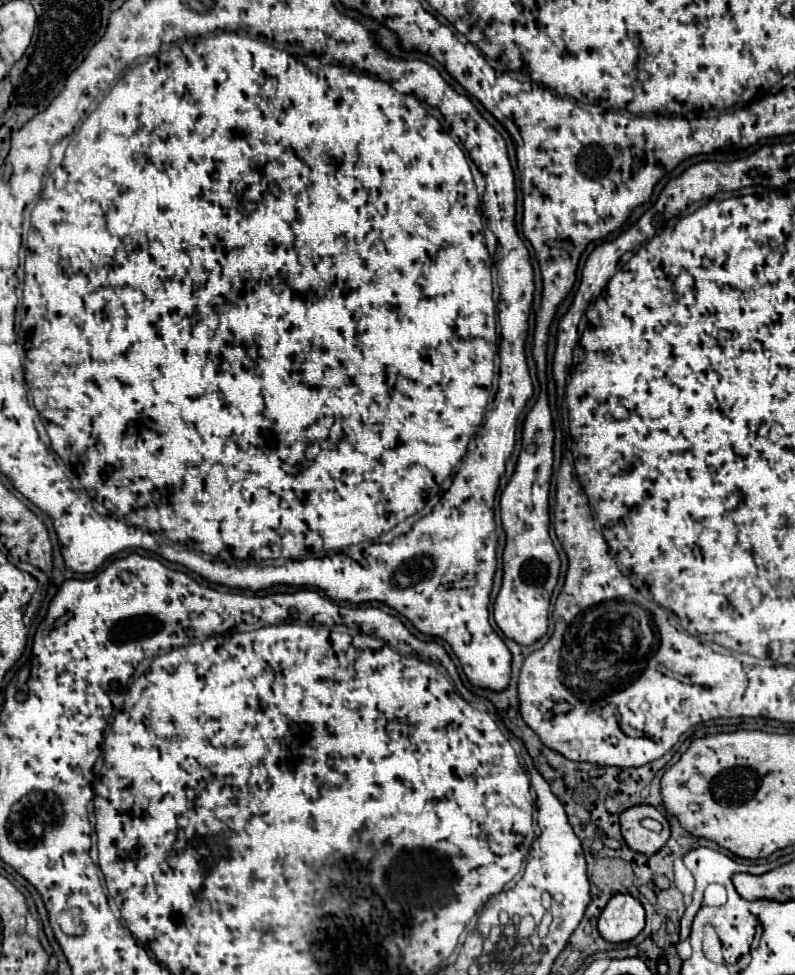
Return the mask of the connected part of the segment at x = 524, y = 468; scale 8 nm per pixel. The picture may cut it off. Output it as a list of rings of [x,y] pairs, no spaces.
[[[540,378],[540,395],[523,423],[523,451],[517,469],[501,493],[501,523],[507,533],[503,551],[503,585],[495,601],[495,623],[503,635],[519,645],[533,645],[547,633],[549,601],[559,577],[559,555],[549,537],[549,485],[553,473],[553,421],[546,380]]]

